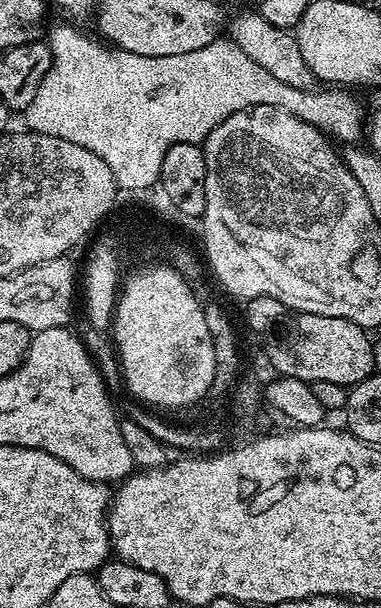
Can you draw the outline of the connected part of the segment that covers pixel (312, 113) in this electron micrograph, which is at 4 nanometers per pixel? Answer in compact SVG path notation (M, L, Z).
M57 27L53 32L51 31L48 32L48 35L50 35L47 35L47 42L53 54L53 64L47 73L47 77L43 77L43 81L39 85L39 93L35 93L35 101L31 101L31 105L27 105L27 109L23 112L24 126L30 131L47 133L51 137L63 137L63 141L75 141L75 145L83 145L83 149L91 149L91 153L95 153L95 157L101 158L106 163L107 169L111 169L118 188L122 192L130 191L130 193L136 193L149 185L158 183L161 177L163 157L167 153L167 149L171 149L171 145L176 143L200 144L229 115L246 111L248 107L275 105L279 109L283 109L287 113L307 121L320 131L324 131L326 135L334 140L342 139L340 142L345 145L356 144L360 140L357 139L360 135L362 138L363 115L361 119L361 107L348 95L348 93L350 94L348 90L314 89L312 91L304 91L303 89L295 89L291 85L285 85L283 81L271 77L271 73L267 73L267 69L263 69L263 65L255 65L255 61L251 61L251 57L247 57L247 53L243 53L243 49L239 49L239 45L235 45L228 38L222 37L216 43L203 45L203 49L195 49L195 53L178 53L175 57L139 57L139 53L123 51L119 47L106 45L96 38L93 40L87 35L80 35L73 27Z

